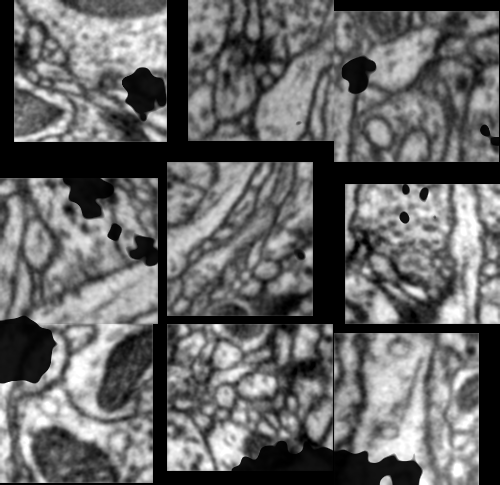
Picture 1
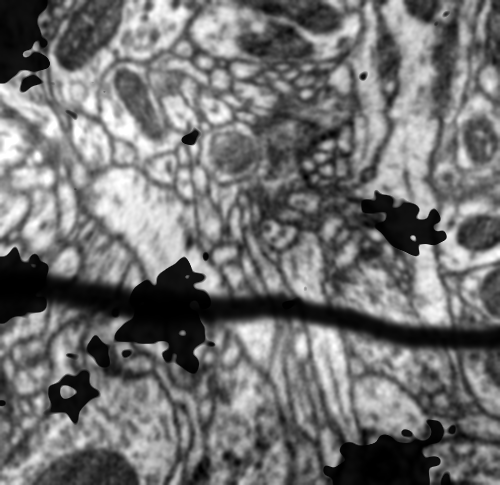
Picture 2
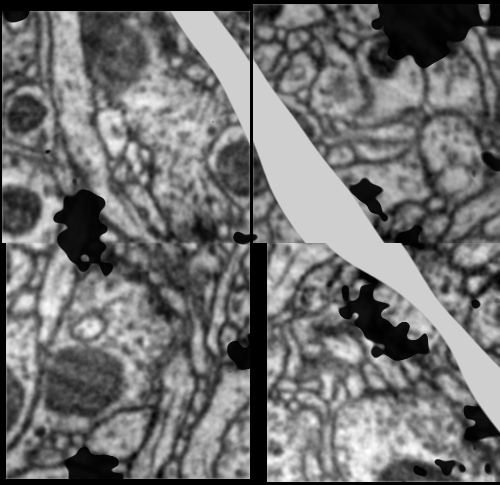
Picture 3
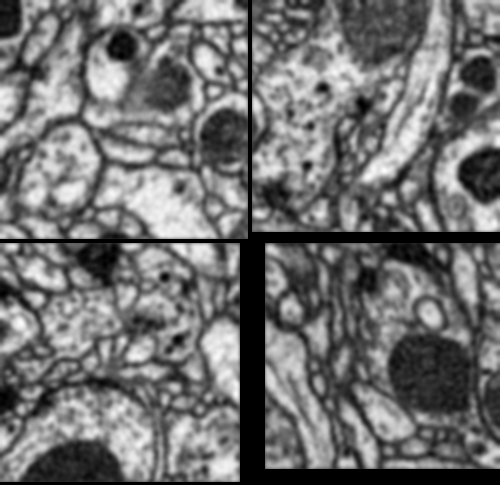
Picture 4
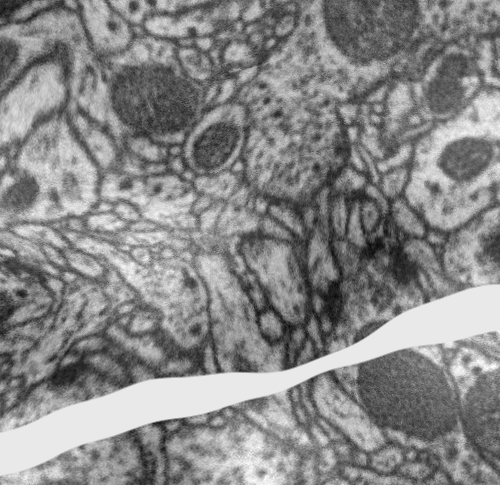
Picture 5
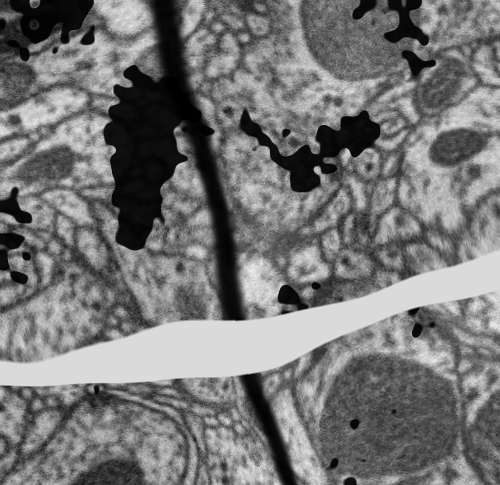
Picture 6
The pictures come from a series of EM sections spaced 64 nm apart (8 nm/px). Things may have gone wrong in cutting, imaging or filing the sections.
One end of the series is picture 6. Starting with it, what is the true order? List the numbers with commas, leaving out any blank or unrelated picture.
6, 5, 4, 3, 2, 1

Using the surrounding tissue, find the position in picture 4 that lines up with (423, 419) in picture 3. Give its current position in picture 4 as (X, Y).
(83, 399)

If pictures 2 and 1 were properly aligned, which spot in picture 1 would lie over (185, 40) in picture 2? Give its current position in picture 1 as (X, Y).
(198, 423)

